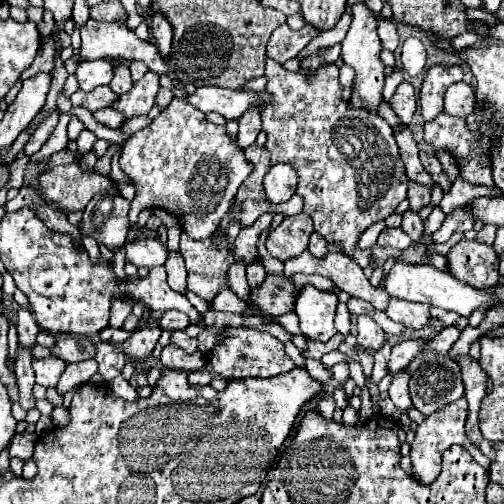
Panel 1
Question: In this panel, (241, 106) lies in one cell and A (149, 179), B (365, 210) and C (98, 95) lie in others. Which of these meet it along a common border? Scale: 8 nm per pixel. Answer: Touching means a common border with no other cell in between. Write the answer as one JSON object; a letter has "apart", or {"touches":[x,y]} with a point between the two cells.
{"A":{"touches":[193,106]},"B":{"touches":[271,99]},"C":"apart"}

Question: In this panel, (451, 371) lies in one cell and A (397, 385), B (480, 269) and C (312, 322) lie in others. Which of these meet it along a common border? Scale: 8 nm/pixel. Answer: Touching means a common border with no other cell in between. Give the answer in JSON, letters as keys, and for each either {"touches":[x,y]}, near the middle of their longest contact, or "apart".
{"A":{"touches":[409,392]},"B":"apart","C":"apart"}

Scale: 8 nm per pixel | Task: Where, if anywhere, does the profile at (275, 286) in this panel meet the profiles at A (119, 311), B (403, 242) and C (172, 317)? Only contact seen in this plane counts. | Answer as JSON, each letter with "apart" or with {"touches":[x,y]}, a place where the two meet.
{"A":"apart","B":"apart","C":"apart"}

